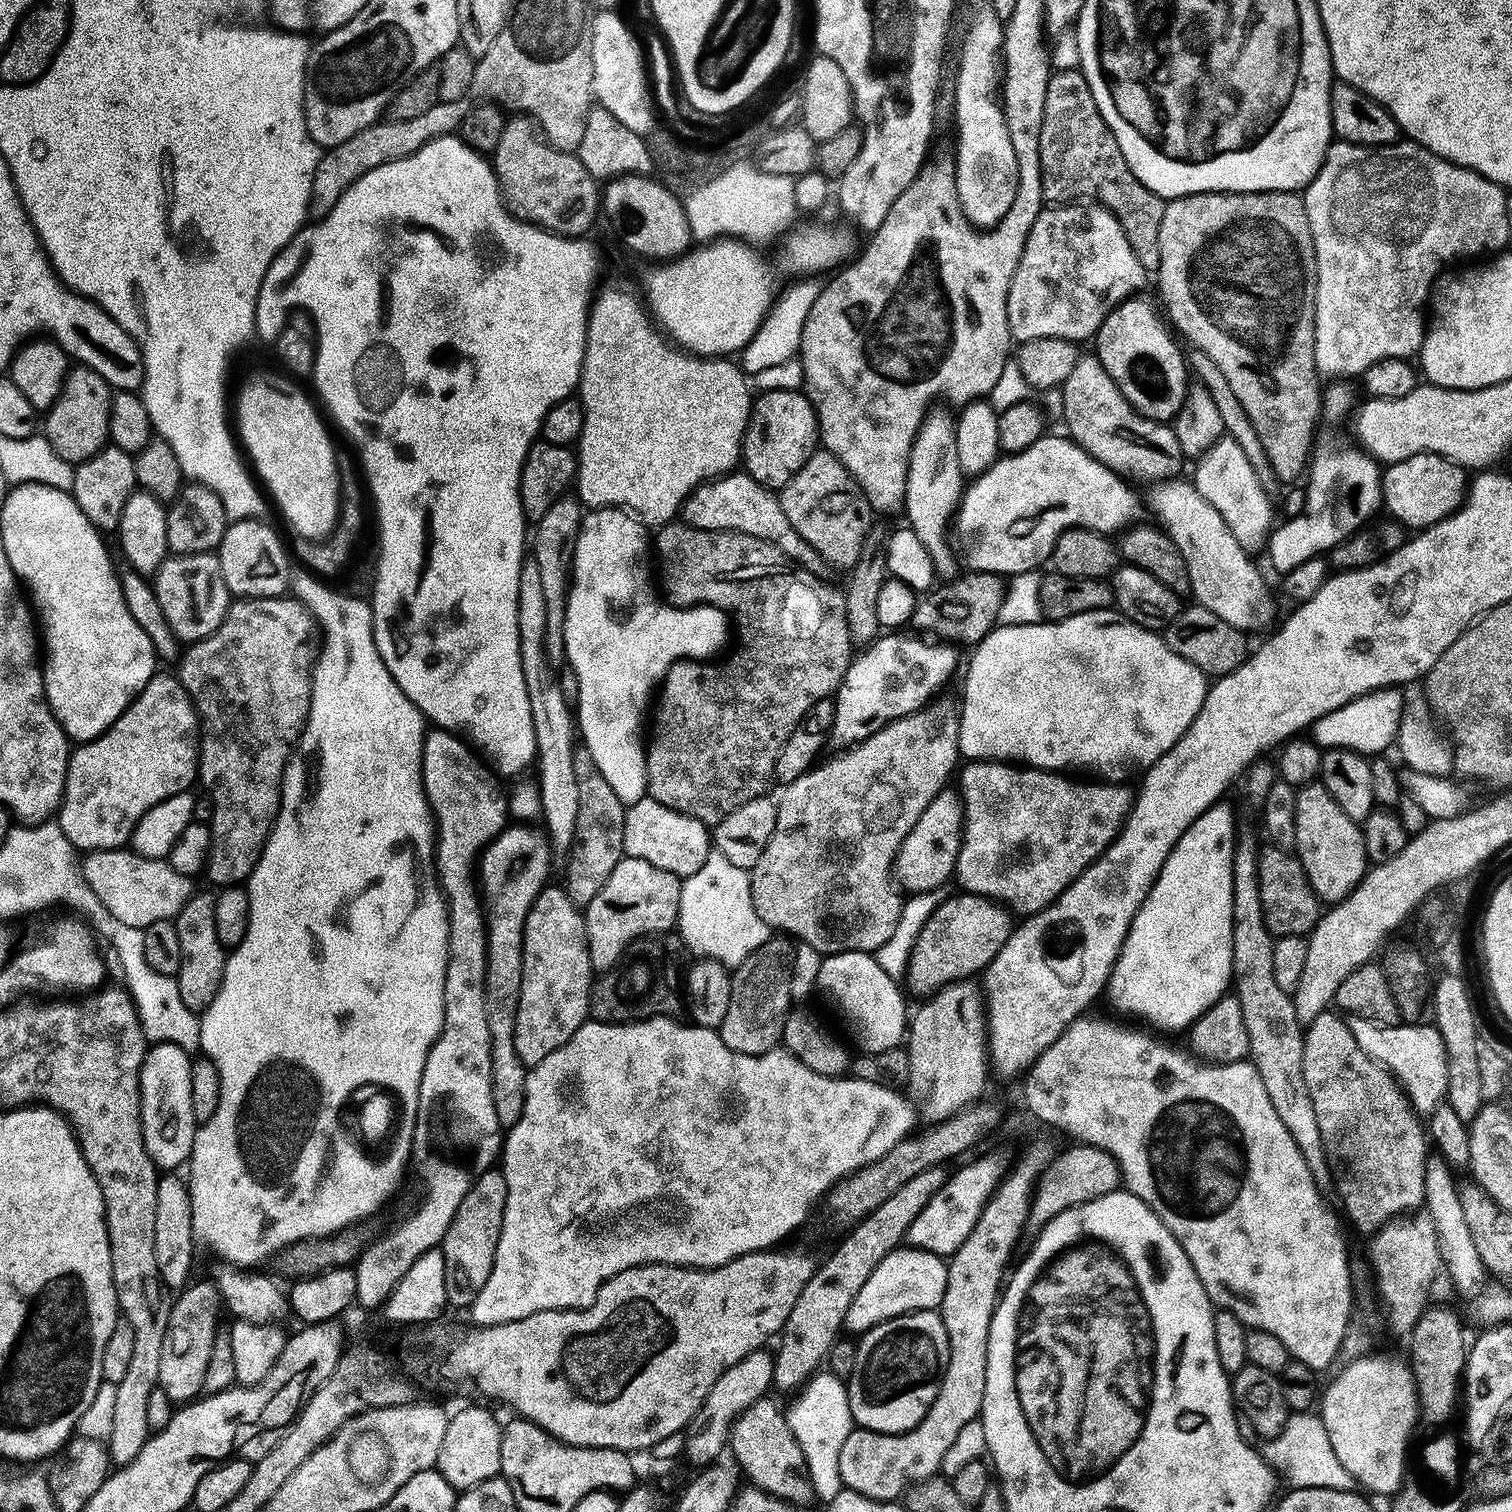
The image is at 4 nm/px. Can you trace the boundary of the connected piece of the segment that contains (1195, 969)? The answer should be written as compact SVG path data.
M1227 802L1216 804L1210 810L1206 810L1197 820L1195 820L1186 830L1186 834L1182 834L1182 838L1178 838L1178 842L1174 846L1174 850L1166 858L1166 862L1162 866L1162 870L1158 874L1158 878L1152 884L1152 888L1148 891L1148 897L1142 902L1142 906L1136 911L1136 916L1132 920L1132 925L1128 927L1128 933L1124 939L1122 950L1116 959L1116 965L1113 966L1111 974L1108 976L1106 985L1106 1000L1113 1004L1120 1012L1125 1012L1128 1016L1137 1016L1140 1020L1145 1020L1153 1029L1164 1032L1176 1032L1191 1028L1194 1021L1202 1015L1206 1010L1210 1010L1210 1006L1214 1006L1229 991L1232 979L1232 859L1234 858L1234 848L1236 846L1236 833L1238 831L1238 823L1236 824L1236 816L1232 813L1232 808Z

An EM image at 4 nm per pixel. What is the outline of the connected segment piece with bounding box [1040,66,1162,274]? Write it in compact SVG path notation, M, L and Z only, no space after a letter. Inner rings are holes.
M1072 66L1065 72L1053 71L1048 77L1046 86L1046 106L1042 114L1042 134L1040 135L1040 165L1042 166L1042 178L1044 179L1044 198L1048 202L1068 202L1073 198L1083 198L1088 202L1103 204L1109 208L1118 218L1122 230L1126 230L1126 238L1130 238L1130 246L1142 262L1142 266L1149 274L1159 273L1162 253L1158 244L1154 244L1156 222L1134 222L1132 212L1146 212L1150 208L1144 206L1144 191L1148 188L1130 170L1110 126L1102 118L1098 110L1098 102L1094 102L1094 94L1090 94L1090 86L1086 82L1084 73L1079 67Z

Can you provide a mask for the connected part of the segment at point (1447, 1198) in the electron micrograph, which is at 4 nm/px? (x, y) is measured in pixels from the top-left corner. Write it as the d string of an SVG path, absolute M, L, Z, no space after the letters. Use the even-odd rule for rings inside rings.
M1439 1154L1429 1155L1424 1167L1424 1202L1428 1216L1436 1227L1436 1237L1440 1243L1443 1263L1446 1272L1456 1279L1458 1288L1462 1292L1481 1291L1486 1269L1482 1258L1478 1258L1478 1250L1474 1246L1474 1238L1470 1238L1470 1226L1466 1226L1466 1217L1462 1215L1462 1202L1458 1180L1455 1180L1454 1169L1448 1164L1446 1158Z

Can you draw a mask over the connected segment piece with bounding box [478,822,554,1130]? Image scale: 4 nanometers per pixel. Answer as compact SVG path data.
M524 822L509 823L504 831L499 832L482 849L478 857L478 888L482 893L482 907L486 913L486 935L488 938L484 993L486 994L486 1014L488 1015L490 1038L492 1039L492 1108L497 1125L504 1130L514 1127L518 1118L522 1118L524 1083L529 1073L529 1069L518 1058L518 1050L514 1046L516 1011L522 990L524 923L534 898L538 898L538 894L549 883L548 871L552 868L552 856L554 857L554 849L547 835L539 827L537 828Z

